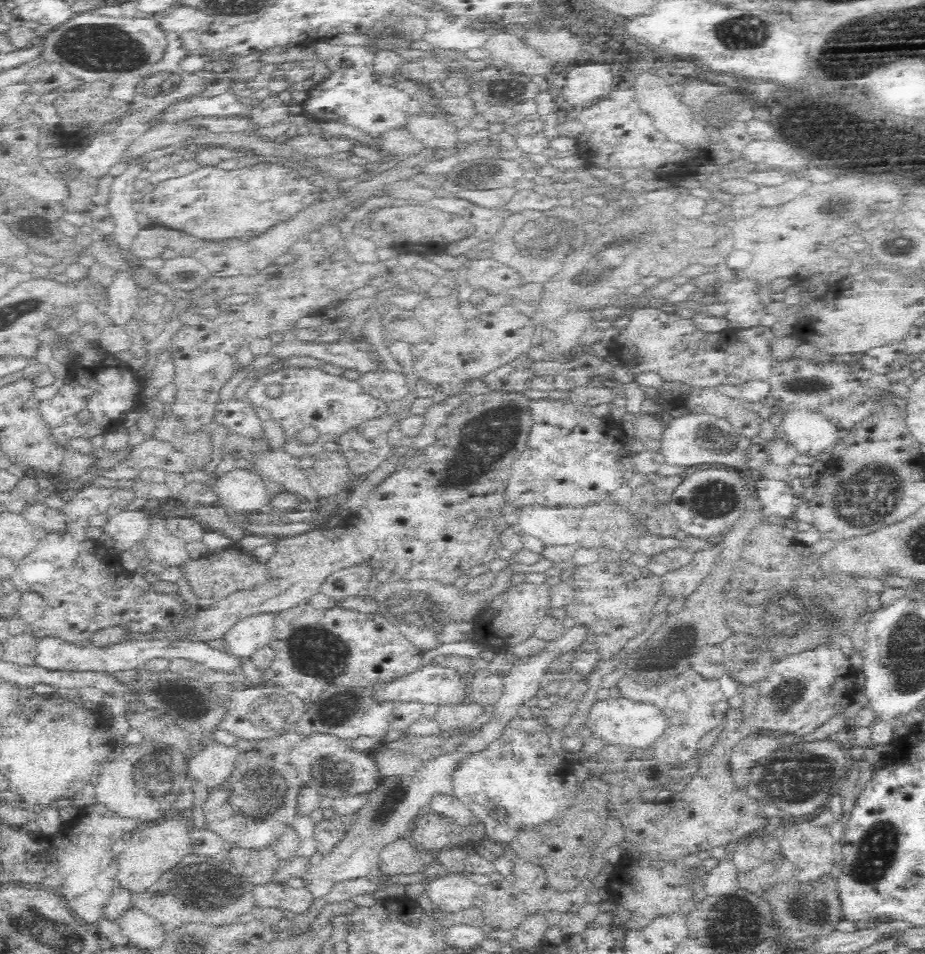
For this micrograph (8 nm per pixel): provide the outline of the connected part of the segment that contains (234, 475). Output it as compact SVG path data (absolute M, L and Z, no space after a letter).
M241 465L233 468L214 482L213 490L218 500L237 512L254 514L268 506L274 491L256 473Z

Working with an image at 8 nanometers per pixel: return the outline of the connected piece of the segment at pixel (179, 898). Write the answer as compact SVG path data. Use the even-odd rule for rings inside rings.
M192 852L178 862L172 870L164 872L158 882L137 892L131 908L148 914L160 924L176 929L176 926L180 927L184 922L206 923L212 927L226 924L238 920L242 912L252 912L257 907L254 886L240 872L237 872L228 858L213 858ZM150 896L156 896L156 904L154 898L150 902Z

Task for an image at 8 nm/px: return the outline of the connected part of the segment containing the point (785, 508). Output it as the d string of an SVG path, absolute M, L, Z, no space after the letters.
M762 477L754 483L752 493L761 502L765 517L794 517L800 498L796 497L790 482Z

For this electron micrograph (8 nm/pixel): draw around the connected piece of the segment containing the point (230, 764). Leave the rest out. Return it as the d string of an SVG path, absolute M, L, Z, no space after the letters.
M217 741L208 742L208 746L208 750L194 755L193 760L188 762L188 775L207 788L208 792L212 792L232 777L240 751L235 746L224 746Z

